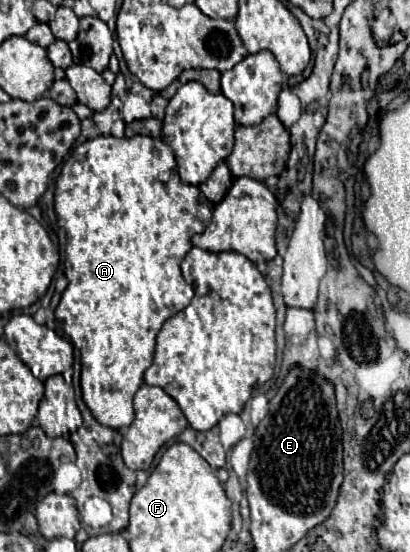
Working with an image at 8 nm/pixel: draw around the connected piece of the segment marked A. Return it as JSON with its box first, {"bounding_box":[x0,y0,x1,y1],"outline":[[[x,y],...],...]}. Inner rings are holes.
{"bounding_box":[55,136,213,430],"outline":[[[99,136],[93,140],[83,142],[81,146],[77,146],[73,150],[73,154],[69,156],[69,160],[65,162],[59,178],[57,178],[57,186],[55,186],[55,212],[57,212],[57,224],[59,224],[59,246],[65,252],[65,276],[69,280],[69,286],[65,288],[61,302],[55,310],[55,318],[59,322],[59,326],[63,328],[63,332],[69,336],[69,340],[73,342],[75,348],[79,348],[81,352],[81,390],[83,390],[83,400],[89,406],[89,410],[93,412],[95,420],[103,426],[109,426],[113,430],[119,428],[127,428],[133,422],[133,394],[141,388],[143,384],[143,372],[151,366],[153,362],[153,352],[155,352],[155,336],[161,330],[163,322],[167,318],[171,318],[173,314],[177,314],[179,310],[183,310],[191,298],[193,298],[193,288],[183,280],[181,273],[181,262],[185,258],[185,254],[191,250],[191,236],[199,234],[205,230],[205,226],[211,222],[211,214],[213,214],[213,204],[201,196],[197,186],[185,184],[179,174],[177,174],[177,162],[175,162],[175,154],[171,150],[169,144],[165,144],[161,138],[151,138],[151,136],[133,136],[133,138],[115,138],[115,136]],[[79,164],[81,172],[75,174],[73,166]]]}

